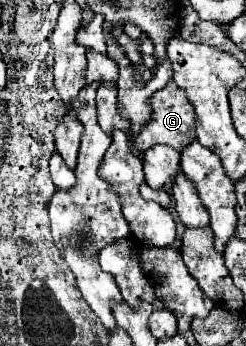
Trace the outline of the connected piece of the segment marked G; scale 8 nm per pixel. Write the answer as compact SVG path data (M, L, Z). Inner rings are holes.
M174 81L168 83L168 87L156 91L152 97L150 97L150 103L152 103L152 119L148 123L148 127L144 127L138 135L136 135L136 149L140 151L146 151L158 143L164 143L164 145L172 145L174 149L182 151L184 147L188 147L194 139L196 139L196 121L194 121L194 107L192 103L188 101L184 89L176 87Z

